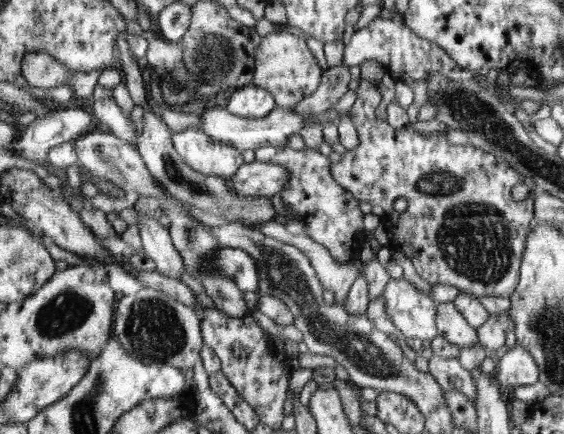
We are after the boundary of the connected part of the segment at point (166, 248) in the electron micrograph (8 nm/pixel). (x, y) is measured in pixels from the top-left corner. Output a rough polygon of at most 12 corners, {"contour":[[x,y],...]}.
{"contour":[[138,213],[143,251],[160,274],[181,280],[182,257],[160,219]]}

